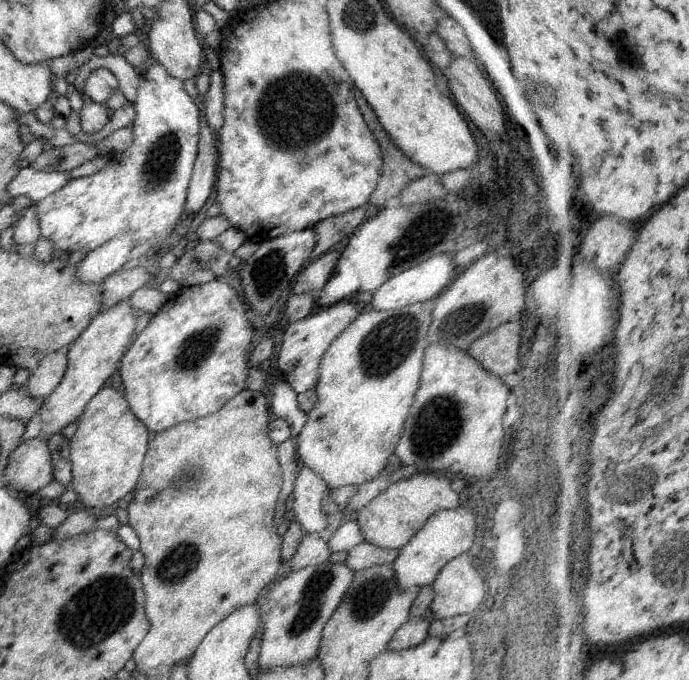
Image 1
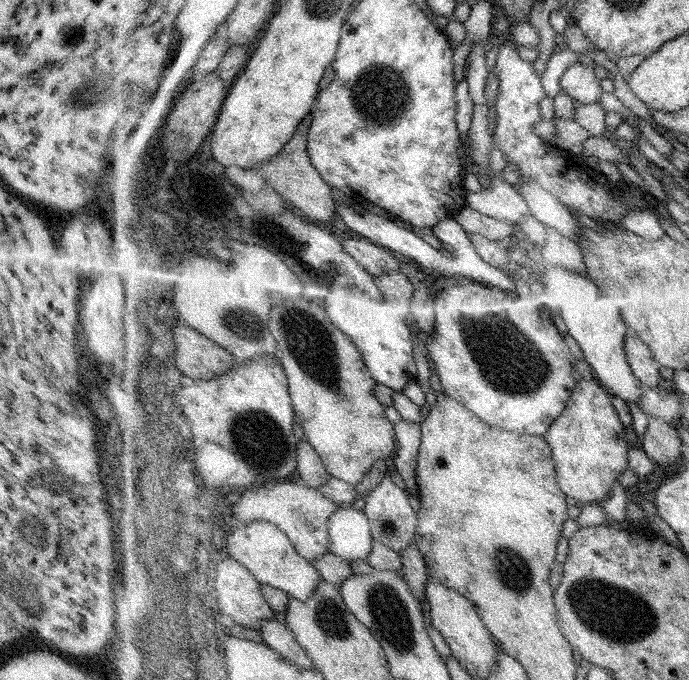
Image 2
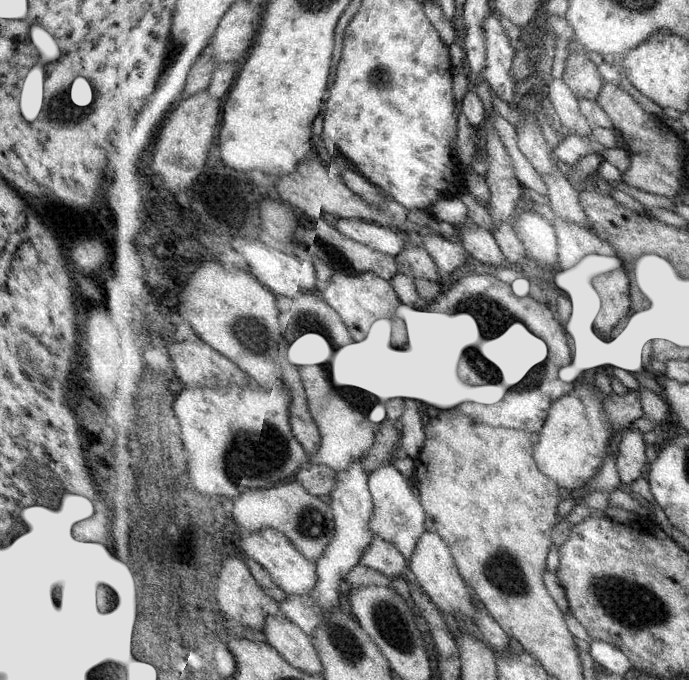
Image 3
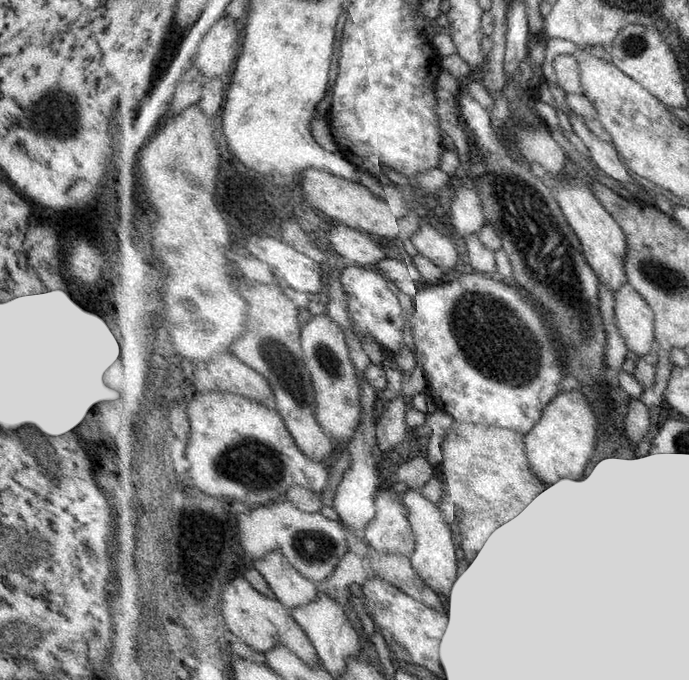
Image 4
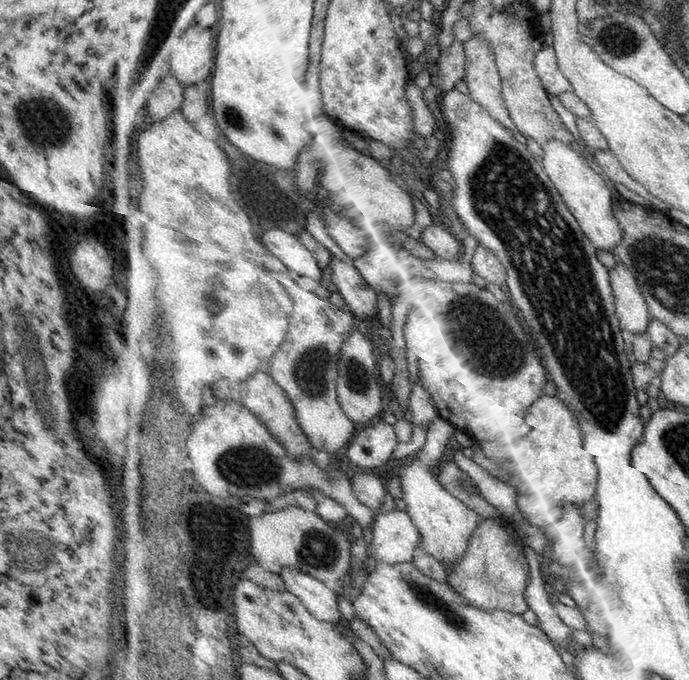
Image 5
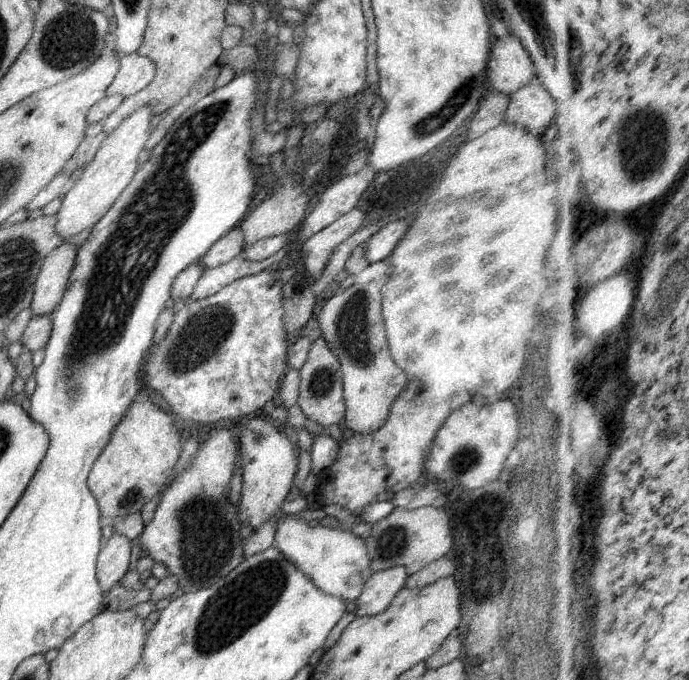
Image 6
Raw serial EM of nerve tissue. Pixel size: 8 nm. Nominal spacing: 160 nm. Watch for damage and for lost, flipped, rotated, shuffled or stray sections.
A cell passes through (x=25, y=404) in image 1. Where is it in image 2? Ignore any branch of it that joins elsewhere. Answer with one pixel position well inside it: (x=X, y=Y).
(x=668, y=406)

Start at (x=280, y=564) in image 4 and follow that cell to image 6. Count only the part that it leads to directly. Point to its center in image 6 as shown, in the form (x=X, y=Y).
(x=377, y=589)

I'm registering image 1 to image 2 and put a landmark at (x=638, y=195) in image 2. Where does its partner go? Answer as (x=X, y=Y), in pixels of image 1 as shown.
(x=45, y=195)

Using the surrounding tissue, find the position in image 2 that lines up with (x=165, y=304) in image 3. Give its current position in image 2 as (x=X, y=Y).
(x=172, y=297)

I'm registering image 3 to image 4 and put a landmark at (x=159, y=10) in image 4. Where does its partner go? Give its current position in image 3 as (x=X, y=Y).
(x=156, y=8)

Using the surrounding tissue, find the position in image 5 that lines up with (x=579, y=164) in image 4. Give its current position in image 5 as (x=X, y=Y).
(x=571, y=164)

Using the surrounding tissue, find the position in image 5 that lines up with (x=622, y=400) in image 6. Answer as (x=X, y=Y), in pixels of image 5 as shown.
(x=75, y=408)

